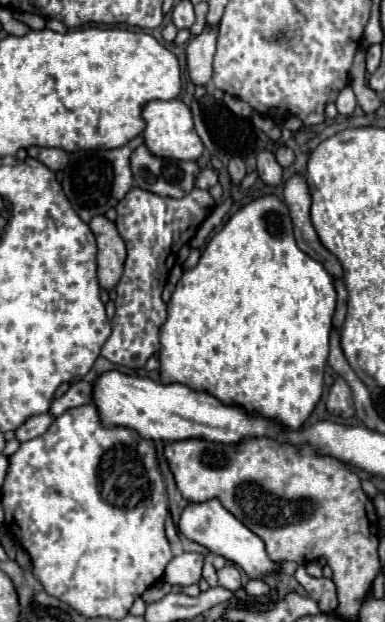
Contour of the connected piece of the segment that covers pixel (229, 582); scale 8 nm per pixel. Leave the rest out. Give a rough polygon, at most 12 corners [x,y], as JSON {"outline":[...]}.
{"outline":[[228,564],[218,570],[220,586],[236,592],[242,586],[242,574]]}

